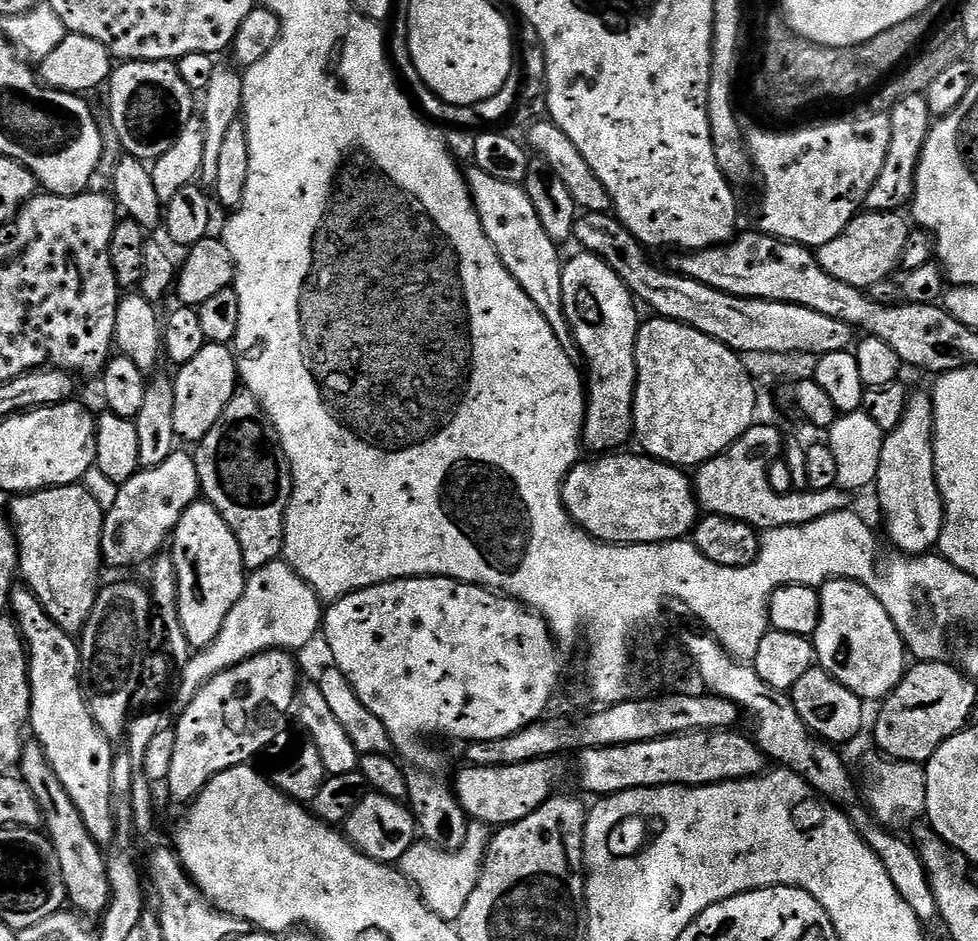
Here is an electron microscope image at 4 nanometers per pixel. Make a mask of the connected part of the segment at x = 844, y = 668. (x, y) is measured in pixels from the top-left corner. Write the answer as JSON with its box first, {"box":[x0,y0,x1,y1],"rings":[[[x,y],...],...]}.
{"box":[810,580,906,701],"rings":[[[828,580],[819,594],[820,621],[810,638],[819,667],[861,700],[883,701],[895,690],[906,671],[904,639],[890,614],[886,614],[886,606],[856,580]]]}

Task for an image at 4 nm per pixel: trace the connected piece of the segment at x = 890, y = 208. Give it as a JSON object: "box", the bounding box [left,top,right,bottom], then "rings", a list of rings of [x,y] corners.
{"box":[864,95,934,212],"rings":[[[924,95],[902,98],[887,115],[890,118],[892,135],[890,150],[886,154],[886,162],[882,162],[882,174],[874,178],[874,186],[870,186],[870,194],[866,194],[864,199],[864,208],[869,212],[900,212],[911,205],[918,162],[922,158],[928,132],[934,123]]]}

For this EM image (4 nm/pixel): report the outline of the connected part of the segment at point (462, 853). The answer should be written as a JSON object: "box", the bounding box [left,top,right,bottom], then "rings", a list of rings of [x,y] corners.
{"box":[398,823,490,922],"rings":[[[469,823],[468,832],[464,836],[462,846],[453,852],[443,852],[427,842],[417,842],[402,854],[398,862],[398,871],[410,881],[412,887],[419,892],[426,906],[438,918],[455,922],[466,907],[470,894],[474,894],[474,886],[480,877],[484,865],[484,854],[488,851],[490,832],[483,824]]]}

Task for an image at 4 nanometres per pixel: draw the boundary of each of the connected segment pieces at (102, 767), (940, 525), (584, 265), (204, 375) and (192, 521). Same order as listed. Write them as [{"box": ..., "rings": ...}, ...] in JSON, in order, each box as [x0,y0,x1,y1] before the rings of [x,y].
[{"box":[10,586,116,846],"rings":[[[26,586],[12,590],[10,615],[20,628],[24,646],[28,649],[28,681],[30,682],[30,714],[28,724],[35,743],[46,754],[46,762],[58,774],[62,790],[70,794],[70,802],[78,806],[82,822],[101,846],[111,845],[116,827],[112,817],[110,774],[114,771],[113,741],[102,734],[90,714],[90,706],[84,701],[80,685],[80,646],[73,633],[62,630],[46,614],[38,598]]]},{"box":[874,391,946,558],"rings":[[[913,391],[906,402],[902,422],[884,437],[876,471],[874,493],[888,527],[888,536],[896,547],[893,549],[913,558],[931,553],[939,545],[944,529],[946,501],[936,481],[932,449],[935,427],[931,395],[927,391]]]},{"box":[562,251,642,454],"rings":[[[581,251],[580,256],[576,256],[572,261],[564,264],[564,273],[562,274],[562,302],[564,303],[564,314],[570,324],[570,330],[576,339],[576,345],[580,347],[580,355],[583,363],[588,363],[588,372],[586,368],[586,403],[584,405],[584,430],[582,433],[582,444],[585,449],[588,448],[592,454],[612,454],[617,450],[623,449],[624,444],[634,436],[634,425],[632,422],[632,411],[634,410],[634,398],[636,397],[636,336],[640,333],[640,325],[642,316],[636,313],[638,309],[637,301],[634,299],[627,286],[622,282],[622,278],[618,278],[618,274],[607,260],[603,260],[601,256],[596,256],[592,252]]]},{"box":[172,343,238,442],"rings":[[[206,343],[195,358],[175,369],[172,381],[174,430],[181,441],[199,442],[210,434],[210,430],[214,430],[214,422],[222,418],[222,410],[226,410],[230,398],[238,391],[236,362],[235,351],[229,345]]]},{"box":[170,498,246,650],"rings":[[[200,498],[189,506],[170,537],[170,555],[176,567],[178,614],[182,630],[186,630],[188,647],[199,650],[210,646],[226,622],[226,614],[234,610],[234,602],[242,598],[246,569],[238,538],[226,526],[222,514],[207,500]]]}]

